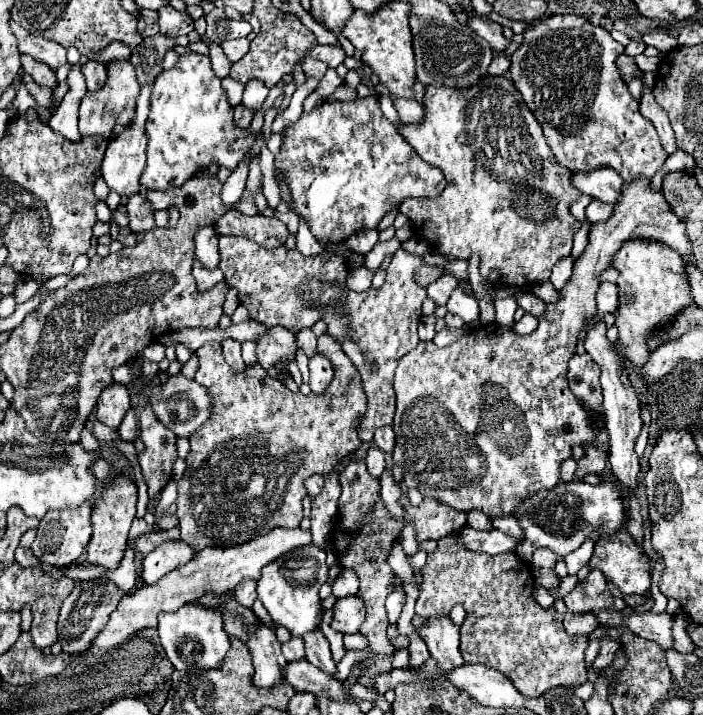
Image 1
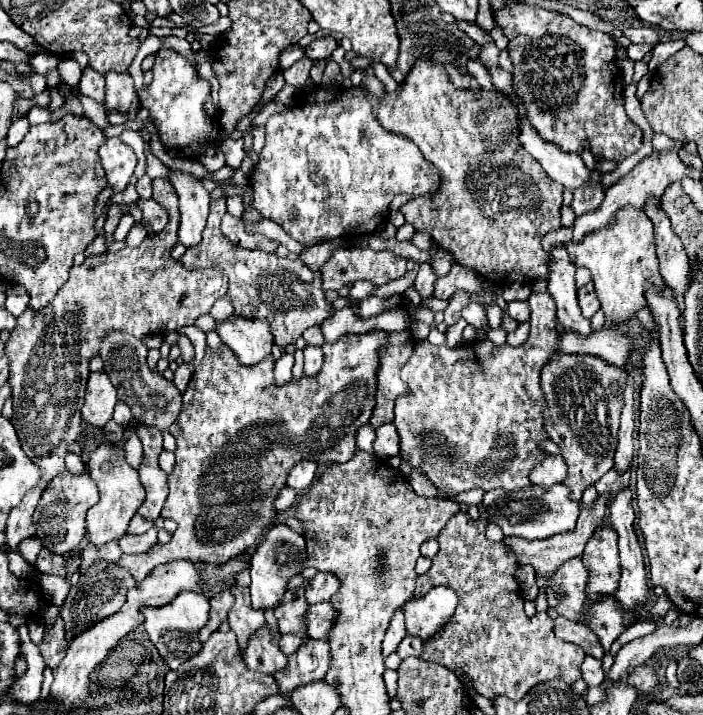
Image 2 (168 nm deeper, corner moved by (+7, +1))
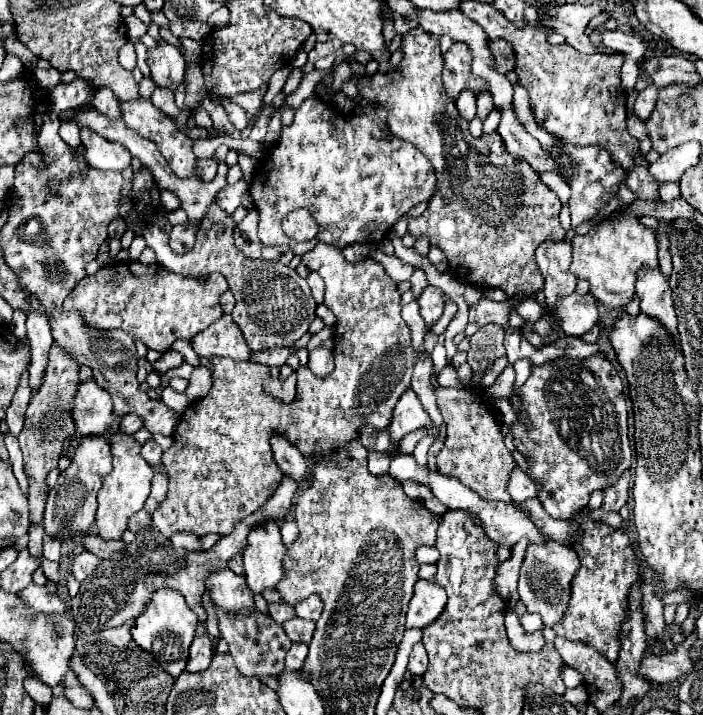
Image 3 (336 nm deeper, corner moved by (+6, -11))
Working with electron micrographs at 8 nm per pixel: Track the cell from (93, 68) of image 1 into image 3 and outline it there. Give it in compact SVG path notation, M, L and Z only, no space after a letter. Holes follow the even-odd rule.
M109 88L97 90L95 96L93 96L93 100L91 100L91 104L93 104L93 108L95 108L97 112L103 112L103 114L109 116L109 118L119 118L119 116L121 116L119 100L117 100L117 96L115 96Z

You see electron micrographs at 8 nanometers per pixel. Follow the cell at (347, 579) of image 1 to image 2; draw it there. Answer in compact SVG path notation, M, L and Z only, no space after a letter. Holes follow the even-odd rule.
M318 572L306 588L306 602L308 604L326 602L334 592L338 592L338 578L328 572Z

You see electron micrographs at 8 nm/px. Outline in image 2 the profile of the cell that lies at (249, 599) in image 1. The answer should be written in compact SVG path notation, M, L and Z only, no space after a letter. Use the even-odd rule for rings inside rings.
M222 590L220 594L216 594L216 596L210 598L210 606L212 606L210 608L210 618L208 618L206 626L200 628L200 632L198 632L200 642L206 642L208 636L218 630L218 626L226 620L228 610L232 608L232 604L234 604L234 598L230 596L230 590Z

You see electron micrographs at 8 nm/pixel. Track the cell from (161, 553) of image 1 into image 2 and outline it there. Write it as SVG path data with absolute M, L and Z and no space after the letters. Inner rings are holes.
M150 528L146 534L142 536L132 536L132 534L124 534L120 536L116 542L118 542L118 548L124 552L124 554L142 554L142 552L148 552L156 546L156 534L158 534L158 528Z

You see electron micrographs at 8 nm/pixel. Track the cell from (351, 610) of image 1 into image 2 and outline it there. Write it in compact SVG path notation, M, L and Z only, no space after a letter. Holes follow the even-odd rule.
M320 602L314 606L308 606L304 614L304 630L308 638L324 640L326 632L330 632L330 624L334 620L334 608L330 602Z

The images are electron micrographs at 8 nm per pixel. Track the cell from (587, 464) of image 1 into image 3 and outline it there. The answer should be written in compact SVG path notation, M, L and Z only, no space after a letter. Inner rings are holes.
M591 356L591 358L585 358L585 360L559 358L559 360L551 360L551 362L543 364L543 366L533 366L529 380L519 388L519 396L521 396L523 404L525 404L525 408L527 408L527 418L523 418L523 422L529 420L533 424L533 428L531 430L525 430L521 424L515 424L511 428L511 432L515 436L515 446L527 458L527 462L529 462L529 476L533 476L535 480L539 480L543 484L543 488L539 492L539 500L541 500L545 512L551 518L559 518L559 520L573 518L583 508L587 508L587 502L589 502L591 492L609 488L611 484L615 484L615 480L619 480L619 476L623 474L623 470L627 470L631 466L631 444L629 444L629 438L627 438L627 400L623 396L623 382L621 382L615 366L605 356Z

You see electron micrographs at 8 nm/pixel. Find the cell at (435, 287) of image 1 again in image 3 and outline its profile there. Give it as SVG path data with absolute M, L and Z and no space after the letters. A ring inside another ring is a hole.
M419 268L413 272L413 276L409 278L409 282L411 282L411 290L413 290L415 298L419 298L421 292L429 286L429 282L427 282L427 278L425 278L425 272L419 270Z

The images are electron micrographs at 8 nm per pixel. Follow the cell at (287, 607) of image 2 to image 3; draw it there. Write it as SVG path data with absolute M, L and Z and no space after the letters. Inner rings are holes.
M279 602L279 604L269 604L269 616L279 624L283 626L287 620L295 618L295 608L287 602Z

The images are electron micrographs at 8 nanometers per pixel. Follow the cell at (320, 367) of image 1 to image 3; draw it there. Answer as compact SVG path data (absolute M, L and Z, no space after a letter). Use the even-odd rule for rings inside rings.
M317 348L309 354L309 362L307 362L309 370L319 376L319 378L325 378L331 370L333 370L333 354L331 350L325 350L325 348Z

